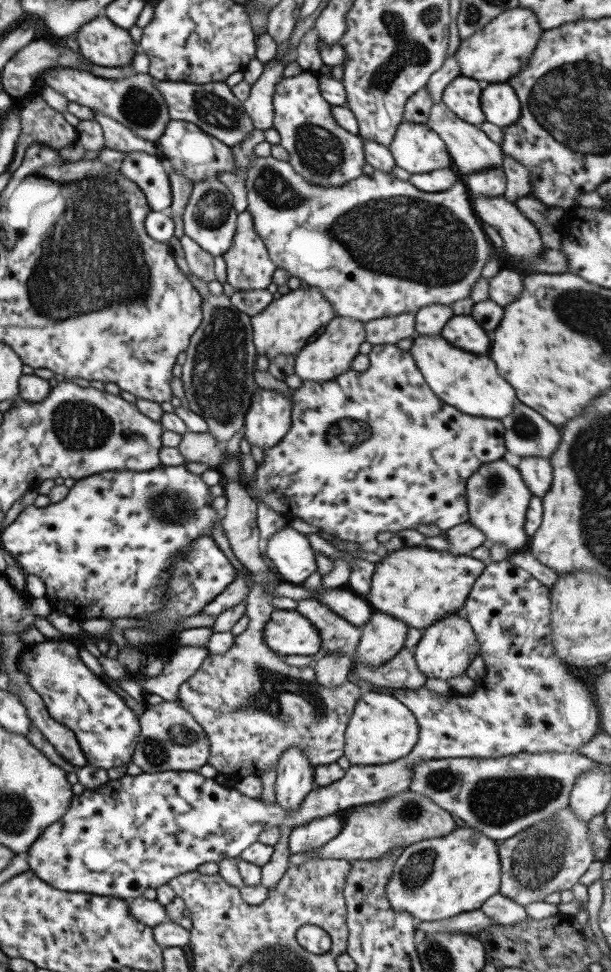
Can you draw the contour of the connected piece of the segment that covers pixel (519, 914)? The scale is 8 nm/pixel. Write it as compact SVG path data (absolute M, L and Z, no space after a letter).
M494 894L480 908L486 916L490 916L498 925L507 926L508 924L526 924L528 913L524 906L514 902L512 898L506 898L503 894Z

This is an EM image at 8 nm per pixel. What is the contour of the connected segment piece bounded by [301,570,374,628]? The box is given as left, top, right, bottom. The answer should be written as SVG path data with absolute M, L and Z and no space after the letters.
M317 570L301 583L301 586L313 591L312 598L328 606L352 626L362 628L364 624L368 624L374 611L367 597L354 593L348 587L322 588L322 575Z

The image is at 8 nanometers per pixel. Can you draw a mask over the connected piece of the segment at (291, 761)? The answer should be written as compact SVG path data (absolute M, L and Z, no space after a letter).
M288 748L278 760L276 777L276 803L284 809L296 809L316 787L314 766L302 748Z

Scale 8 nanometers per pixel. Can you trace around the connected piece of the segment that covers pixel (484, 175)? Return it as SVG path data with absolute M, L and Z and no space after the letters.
M503 166L500 169L482 170L482 173L467 175L464 180L470 198L500 197L506 191L506 175Z

